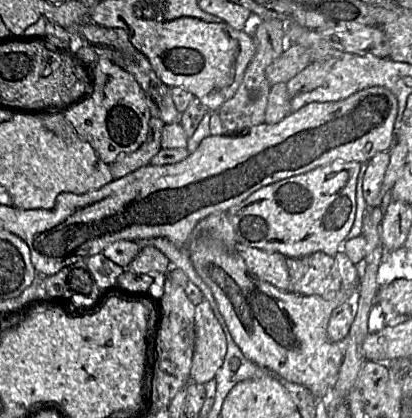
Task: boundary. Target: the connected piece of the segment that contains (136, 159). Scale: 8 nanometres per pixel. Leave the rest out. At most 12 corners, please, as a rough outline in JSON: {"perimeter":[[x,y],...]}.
{"perimeter":[[151,117],[145,142],[110,166],[113,180],[149,165],[165,123]]}

